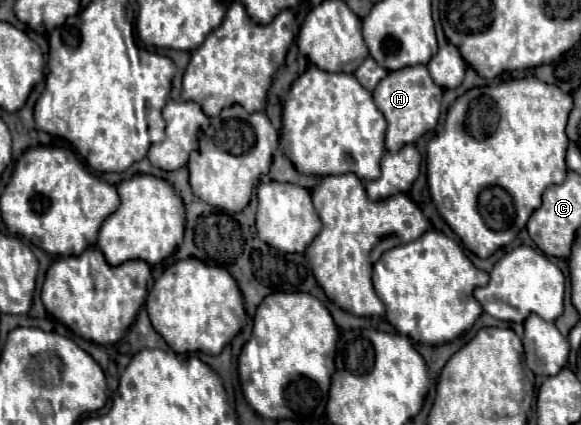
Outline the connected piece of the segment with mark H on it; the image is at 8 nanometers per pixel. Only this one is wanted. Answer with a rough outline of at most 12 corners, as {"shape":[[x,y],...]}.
{"shape":[[425,65],[391,71],[373,91],[385,149],[435,129],[443,89]]}

